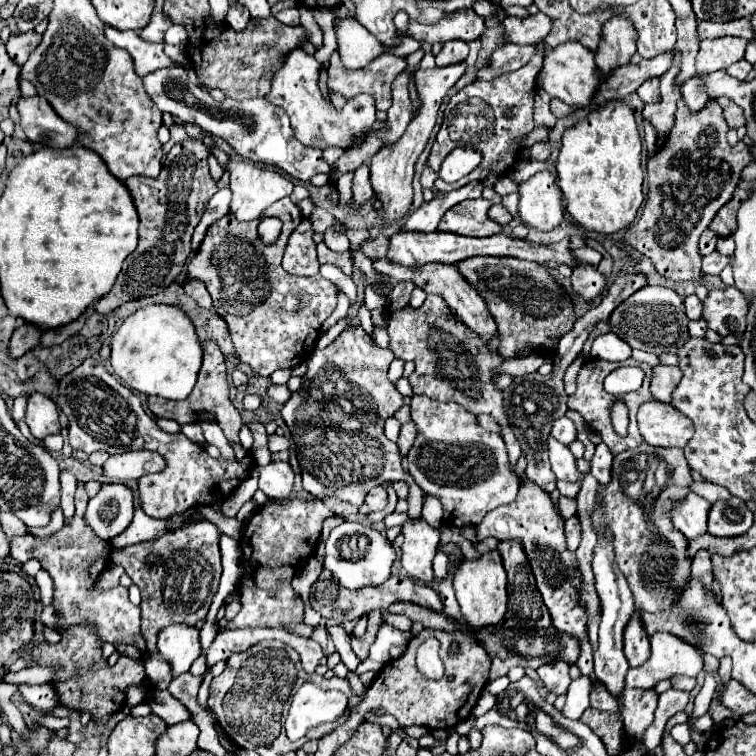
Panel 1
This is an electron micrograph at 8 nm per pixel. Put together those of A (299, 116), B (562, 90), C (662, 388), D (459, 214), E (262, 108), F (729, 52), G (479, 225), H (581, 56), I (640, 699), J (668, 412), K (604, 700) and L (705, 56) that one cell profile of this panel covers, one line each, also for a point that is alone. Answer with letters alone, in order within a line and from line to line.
A
B H
C
D G
E
F L
I
J
K

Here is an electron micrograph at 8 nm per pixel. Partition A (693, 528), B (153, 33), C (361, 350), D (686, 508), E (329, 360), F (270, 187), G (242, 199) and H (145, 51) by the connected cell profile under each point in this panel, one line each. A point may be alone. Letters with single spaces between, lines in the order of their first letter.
A D
B
C E
F G
H

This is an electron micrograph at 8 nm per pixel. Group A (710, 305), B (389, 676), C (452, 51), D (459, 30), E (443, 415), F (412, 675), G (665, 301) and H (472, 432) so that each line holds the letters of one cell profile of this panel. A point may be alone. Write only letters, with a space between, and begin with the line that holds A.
A
B F
C
D
E H
G

